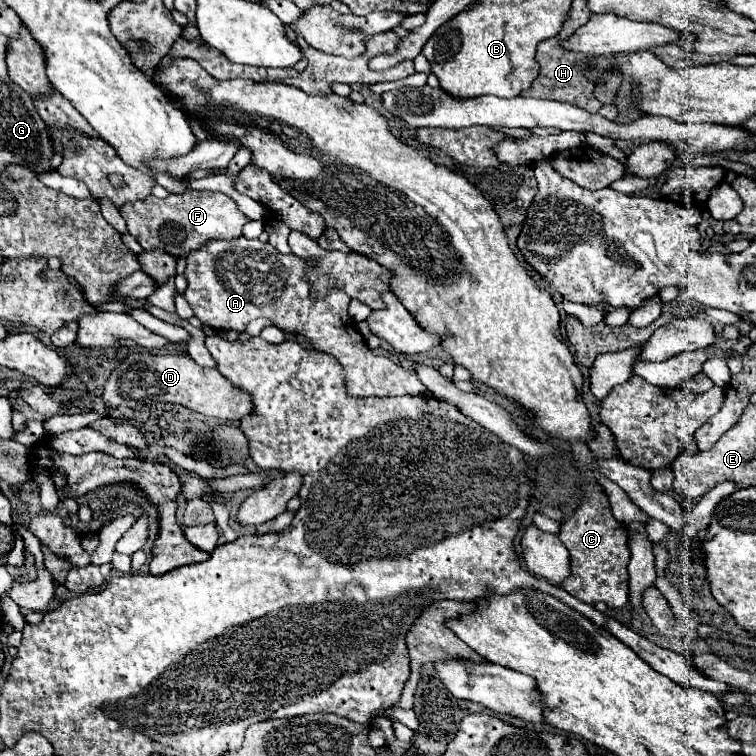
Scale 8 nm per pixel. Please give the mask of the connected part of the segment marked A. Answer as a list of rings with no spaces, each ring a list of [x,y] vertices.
[[[245,236],[235,240],[209,240],[199,250],[189,252],[185,276],[189,280],[185,298],[203,324],[215,330],[245,330],[251,320],[267,318],[279,330],[303,336],[315,350],[333,356],[343,366],[345,392],[349,396],[367,398],[427,392],[415,372],[367,348],[347,314],[349,298],[341,290],[325,298],[325,302],[313,302],[309,298],[305,262],[295,254],[281,254],[271,244],[247,240]]]

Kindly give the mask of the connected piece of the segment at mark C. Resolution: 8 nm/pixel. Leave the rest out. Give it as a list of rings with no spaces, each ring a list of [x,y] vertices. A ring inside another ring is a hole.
[[[599,486],[585,488],[583,504],[567,522],[563,522],[559,538],[567,546],[571,560],[571,574],[561,582],[561,588],[585,604],[605,602],[609,608],[623,608],[629,594],[627,532],[623,524],[613,518],[607,496]]]

